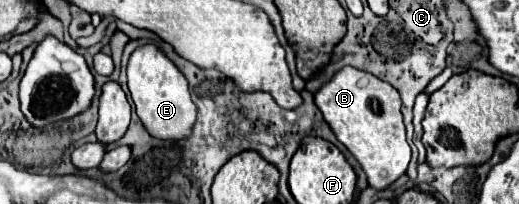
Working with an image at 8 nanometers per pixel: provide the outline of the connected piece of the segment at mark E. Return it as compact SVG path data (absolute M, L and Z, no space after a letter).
M143 45L131 55L127 77L137 117L151 137L163 141L179 141L191 137L193 125L197 121L197 107L191 101L185 75L173 65L173 61L169 61L155 45Z

